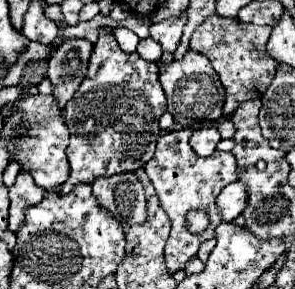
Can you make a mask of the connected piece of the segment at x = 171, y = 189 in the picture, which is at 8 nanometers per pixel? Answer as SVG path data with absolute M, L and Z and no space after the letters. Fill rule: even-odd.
M178 129L178 131L164 133L156 143L154 157L146 163L146 173L156 189L162 209L168 213L170 223L172 223L172 231L170 231L170 237L168 237L168 243L164 249L164 257L166 257L166 265L168 265L170 273L184 269L184 263L198 253L200 243L214 237L214 229L222 221L218 207L216 207L216 197L222 191L222 187L238 181L236 159L232 153L214 151L210 157L204 157L204 159L196 157L196 153L192 151L192 147L188 143L190 135L192 135L190 129ZM192 209L204 209L208 215L208 221L210 221L206 231L200 235L190 233L186 227L186 213Z

